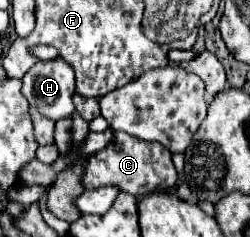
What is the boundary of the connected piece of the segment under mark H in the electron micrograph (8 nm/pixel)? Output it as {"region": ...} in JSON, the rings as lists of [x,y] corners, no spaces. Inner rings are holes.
{"region":[[[64,59],[40,61],[38,65],[34,65],[22,79],[22,93],[28,99],[30,107],[38,109],[38,113],[42,113],[44,117],[48,117],[52,121],[68,119],[76,111],[76,107],[72,103],[72,97],[74,97],[74,71]]]}

